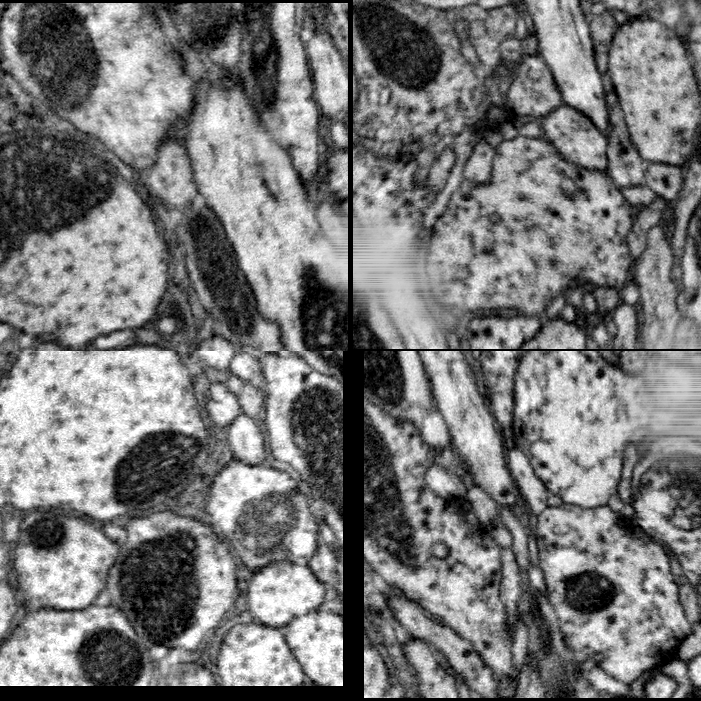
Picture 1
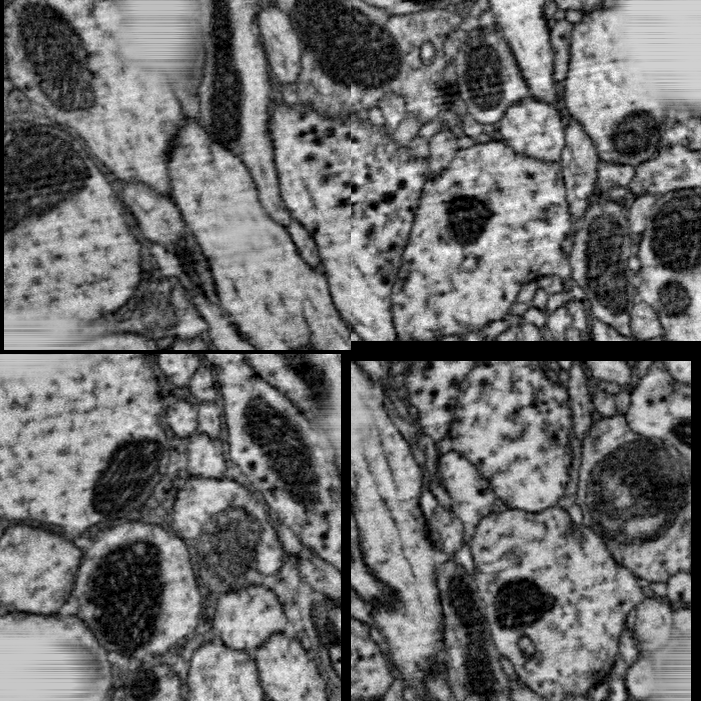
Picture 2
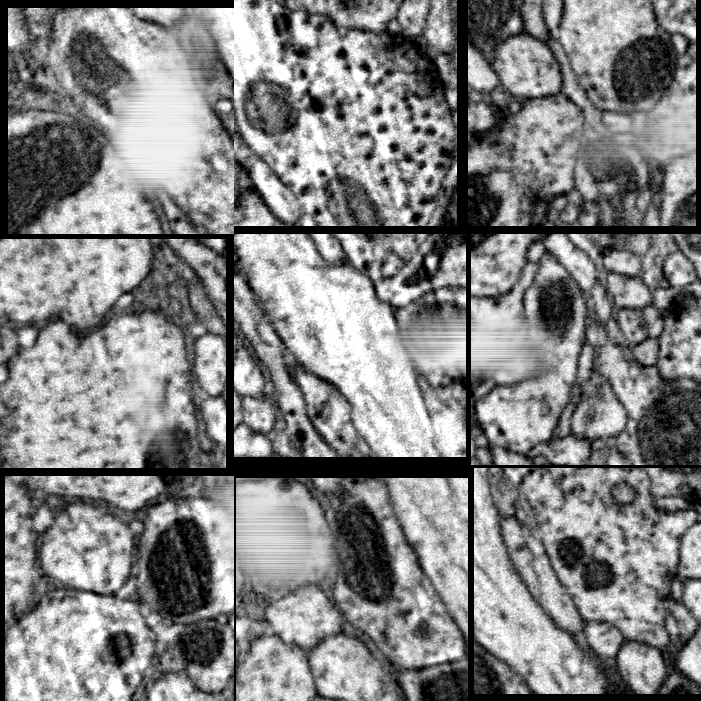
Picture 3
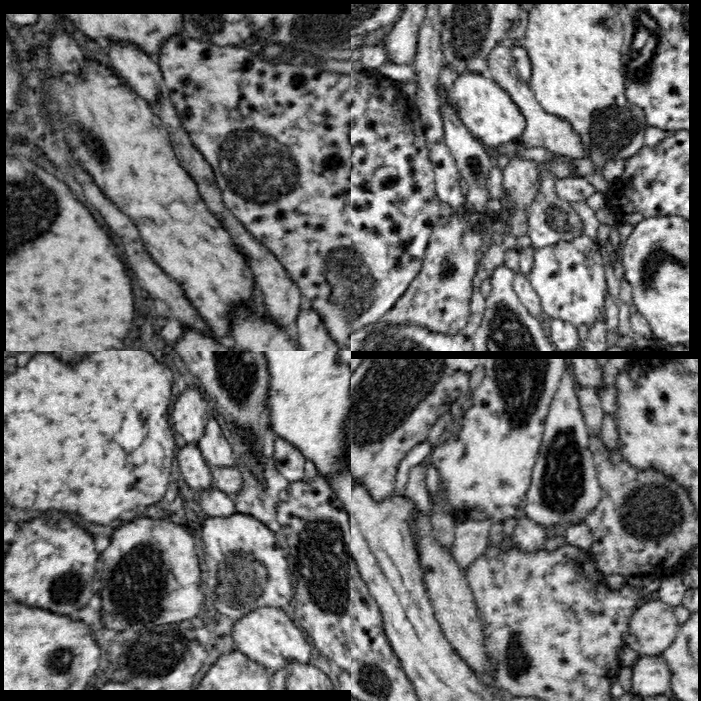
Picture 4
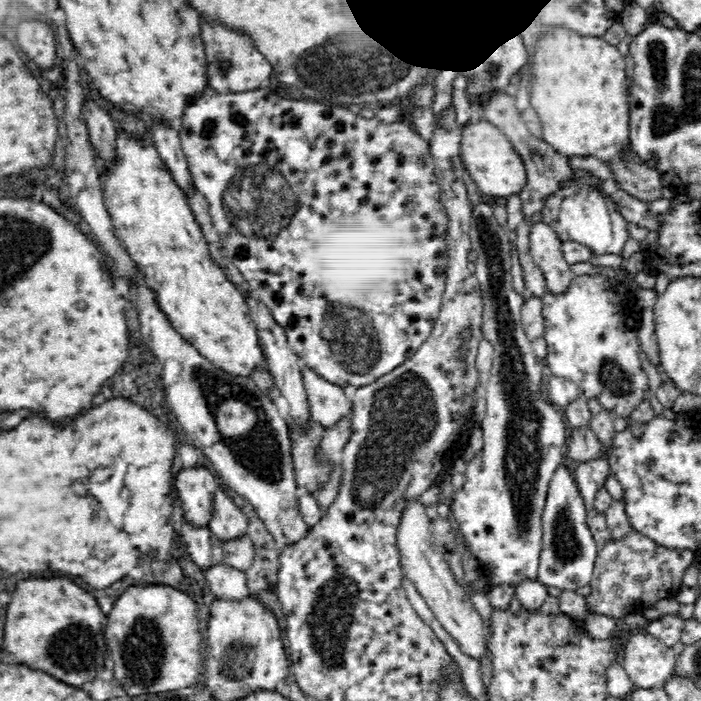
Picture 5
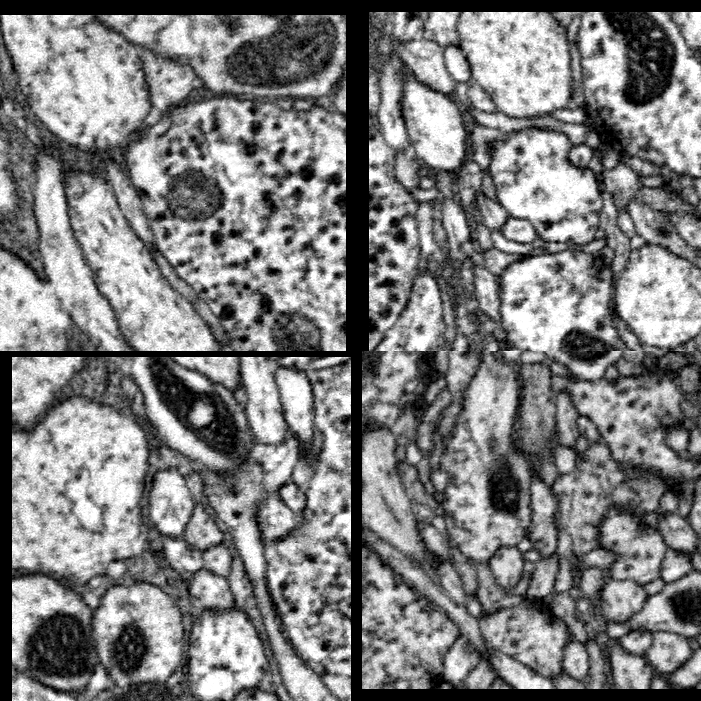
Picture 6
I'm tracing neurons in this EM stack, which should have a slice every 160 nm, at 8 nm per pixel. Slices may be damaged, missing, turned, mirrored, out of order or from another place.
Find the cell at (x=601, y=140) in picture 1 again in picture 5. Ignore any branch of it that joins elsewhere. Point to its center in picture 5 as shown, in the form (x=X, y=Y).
(x=487, y=154)

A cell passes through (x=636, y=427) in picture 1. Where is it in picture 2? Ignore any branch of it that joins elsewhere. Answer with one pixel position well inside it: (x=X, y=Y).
(x=515, y=425)

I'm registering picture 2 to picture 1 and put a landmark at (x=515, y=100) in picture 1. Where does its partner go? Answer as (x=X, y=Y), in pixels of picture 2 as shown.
(x=481, y=104)

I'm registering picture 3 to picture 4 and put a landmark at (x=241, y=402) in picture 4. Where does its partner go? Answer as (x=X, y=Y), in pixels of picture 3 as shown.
(x=276, y=352)

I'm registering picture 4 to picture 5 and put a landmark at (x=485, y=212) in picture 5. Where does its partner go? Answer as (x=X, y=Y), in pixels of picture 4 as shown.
(x=469, y=153)

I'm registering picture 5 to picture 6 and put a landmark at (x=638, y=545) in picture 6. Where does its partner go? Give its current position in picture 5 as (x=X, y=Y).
(x=660, y=602)

